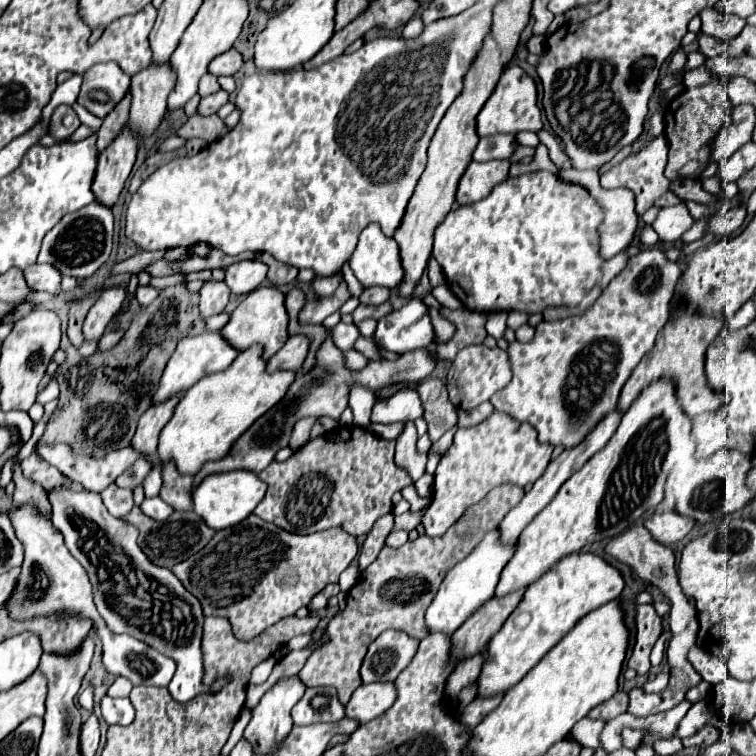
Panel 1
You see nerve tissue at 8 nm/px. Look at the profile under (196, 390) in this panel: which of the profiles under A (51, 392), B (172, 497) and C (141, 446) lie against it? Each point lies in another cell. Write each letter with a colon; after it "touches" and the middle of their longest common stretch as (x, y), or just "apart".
A: apart
B: touches (176, 470)
C: touches (164, 426)

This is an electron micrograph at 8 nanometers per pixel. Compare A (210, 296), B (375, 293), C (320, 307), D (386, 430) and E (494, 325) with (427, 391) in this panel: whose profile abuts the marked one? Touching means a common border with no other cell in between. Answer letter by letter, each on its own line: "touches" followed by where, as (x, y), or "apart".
A: apart
B: apart
C: apart
D: apart
E: apart

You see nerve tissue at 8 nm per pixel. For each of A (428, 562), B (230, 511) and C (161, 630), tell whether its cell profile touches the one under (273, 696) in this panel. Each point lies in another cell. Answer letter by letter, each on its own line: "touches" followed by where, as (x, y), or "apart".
A: touches (301, 681)
B: apart
C: apart

